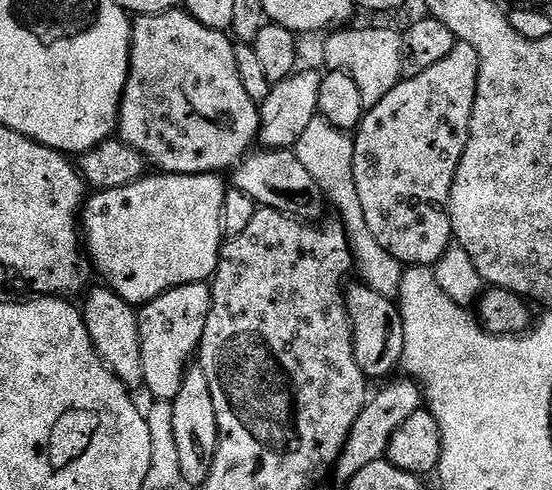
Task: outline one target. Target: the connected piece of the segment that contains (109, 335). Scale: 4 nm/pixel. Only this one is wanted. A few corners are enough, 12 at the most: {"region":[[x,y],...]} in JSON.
{"region":[[98,283],[83,316],[101,360],[140,386],[138,310]]}

